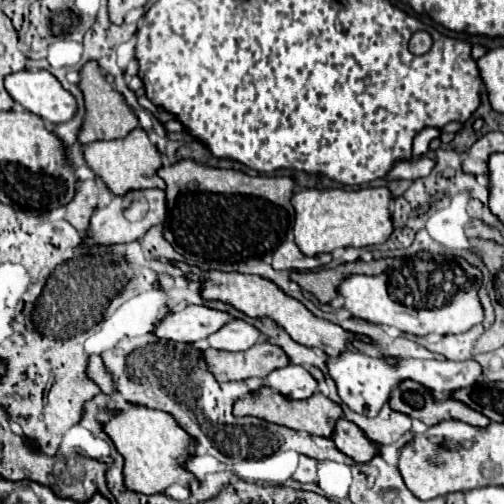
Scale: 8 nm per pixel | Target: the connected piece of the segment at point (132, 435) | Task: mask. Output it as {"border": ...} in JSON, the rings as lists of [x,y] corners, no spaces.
{"border":[[[132,404],[128,410],[120,410],[112,414],[112,418],[104,422],[102,430],[114,442],[118,454],[124,456],[122,474],[128,490],[142,492],[142,494],[158,494],[164,492],[174,482],[182,486],[190,486],[190,482],[196,480],[194,474],[182,468],[190,452],[190,438],[174,422],[170,414]]]}

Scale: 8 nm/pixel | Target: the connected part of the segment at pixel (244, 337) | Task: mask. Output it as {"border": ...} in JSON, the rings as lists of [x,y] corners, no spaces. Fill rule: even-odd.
{"border":[[[230,320],[226,326],[222,326],[222,330],[210,334],[206,340],[210,348],[236,352],[236,350],[248,350],[258,340],[262,340],[262,336],[254,326],[246,324],[244,320]]]}

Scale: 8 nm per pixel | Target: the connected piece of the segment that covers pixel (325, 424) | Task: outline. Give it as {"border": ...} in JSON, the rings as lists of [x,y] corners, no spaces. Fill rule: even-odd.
{"border":[[[258,388],[254,396],[246,396],[246,398],[240,398],[234,402],[234,414],[236,416],[256,416],[256,418],[262,418],[266,422],[286,426],[290,430],[308,432],[314,436],[326,436],[328,438],[334,432],[334,422],[342,416],[342,410],[338,404],[324,398],[320,392],[314,392],[306,400],[286,400],[282,394],[278,394],[270,388]]]}

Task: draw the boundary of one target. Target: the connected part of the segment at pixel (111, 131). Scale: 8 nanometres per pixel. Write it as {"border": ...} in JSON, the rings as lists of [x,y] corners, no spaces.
{"border":[[[86,62],[80,70],[80,82],[78,82],[82,94],[84,94],[84,118],[82,118],[82,128],[78,132],[78,142],[80,144],[90,144],[94,140],[114,140],[114,138],[124,138],[128,132],[132,132],[138,126],[138,118],[134,112],[126,106],[124,98],[120,92],[114,90],[114,86],[104,80],[100,68],[96,62]]]}

